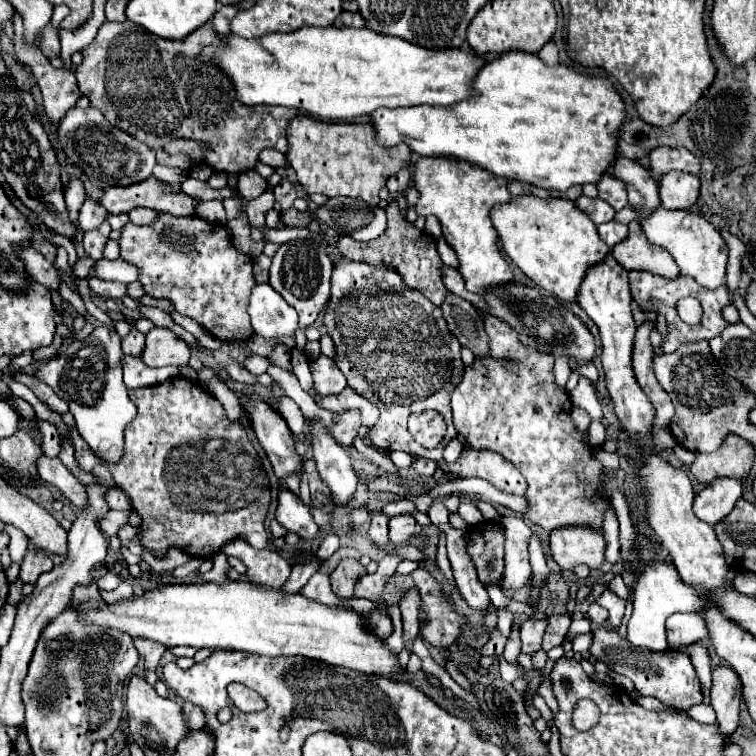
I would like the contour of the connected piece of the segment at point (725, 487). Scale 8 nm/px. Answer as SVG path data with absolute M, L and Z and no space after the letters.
M721 477L719 481L711 481L711 485L707 485L701 493L695 495L693 511L701 521L715 525L725 515L731 513L741 495L743 495L741 481L735 481L731 477Z

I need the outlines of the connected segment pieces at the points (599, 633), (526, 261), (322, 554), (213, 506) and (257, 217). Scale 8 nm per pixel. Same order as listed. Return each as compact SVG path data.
M601 627L593 633L593 645L591 645L589 653L595 655L597 661L607 663L615 673L631 679L635 689L641 695L657 697L659 701L673 705L677 709L689 709L691 705L697 705L703 701L695 669L691 665L689 655L683 651L669 651L667 649L663 653L655 653L651 649L639 649L639 647L631 645L627 639L621 639L617 631Z
M519 195L517 199L495 205L491 221L507 257L539 287L563 301L575 301L585 271L609 253L609 247L597 235L595 223L573 201Z
M329 533L329 535L325 537L325 541L321 543L321 547L319 547L319 551L317 551L317 557L325 561L325 559L329 559L337 549L339 549L339 539Z
M171 377L171 379L167 379L159 385L153 385L153 387L143 387L143 389L129 391L129 397L137 405L137 417L125 429L125 455L123 455L119 465L111 467L111 473L113 473L119 489L125 491L125 495L129 497L133 511L139 513L139 517L143 519L145 533L141 535L139 543L147 549L153 549L155 553L165 553L169 547L177 547L183 553L187 553L189 557L199 557L199 559L201 557L203 559L205 557L207 559L215 557L225 547L225 543L229 543L233 539L239 539L239 537L245 537L245 541L255 549L267 547L269 539L267 539L267 531L265 531L265 515L267 515L267 507L269 507L269 501L271 501L271 489L269 489L269 481L267 481L267 475L263 471L263 465L257 457L257 451L249 443L241 423L239 421L229 421L227 415L225 415L223 405L215 397L205 393L201 389L201 385L195 385L195 383L191 383L183 377Z
M267 189L261 197L249 201L247 205L247 217L249 217L249 223L255 227L255 229L269 229L267 223L265 223L265 211L271 209L275 203L275 197L273 197L273 189Z

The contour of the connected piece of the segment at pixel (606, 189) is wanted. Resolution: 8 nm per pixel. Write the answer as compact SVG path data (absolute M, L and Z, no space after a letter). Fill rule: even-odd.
M605 175L597 183L597 189L599 189L599 197L607 201L615 211L627 207L627 187L623 185L623 181L617 181L613 175Z

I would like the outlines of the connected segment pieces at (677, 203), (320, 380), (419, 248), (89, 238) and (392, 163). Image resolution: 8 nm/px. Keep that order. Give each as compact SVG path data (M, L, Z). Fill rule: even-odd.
M673 171L661 179L659 197L665 209L691 209L697 203L699 193L701 185L695 175Z
M321 355L317 361L311 361L309 367L315 381L313 387L319 395L339 395L345 389L345 377L329 357Z
M391 203L387 207L387 231L381 237L371 239L367 243L361 243L361 241L355 241L349 235L343 235L343 237L339 237L337 247L339 247L341 255L347 257L349 261L359 261L359 263L369 263L369 265L385 263L385 265L395 267L401 273L403 281L411 289L421 291L433 305L437 305L437 307L443 305L443 297L447 295L447 289L445 289L443 277L441 277L443 263L439 259L435 239L429 239L425 233L417 231L415 225L411 225L407 219L403 219L399 215L399 205L397 203Z
M105 221L103 225L99 225L99 229L83 233L83 247L93 261L99 261L103 257L103 247L105 247L105 241L109 239L109 231L111 231L111 225Z
M297 115L287 127L287 139L287 159L307 193L323 193L327 197L347 195L369 205L379 203L379 189L385 185L387 177L407 167L411 161L411 149L407 145L391 149L379 145L371 123L325 123Z

